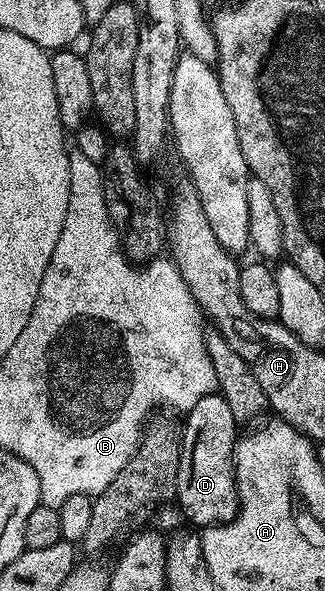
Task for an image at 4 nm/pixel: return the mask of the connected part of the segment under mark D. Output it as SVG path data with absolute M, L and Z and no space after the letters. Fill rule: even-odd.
M211 393L204 396L190 411L185 412L186 428L181 442L194 443L189 451L180 450L178 475L172 487L178 490L178 503L182 511L198 529L226 523L238 513L238 487L234 484L232 460L234 457L234 426L236 420L225 395Z

